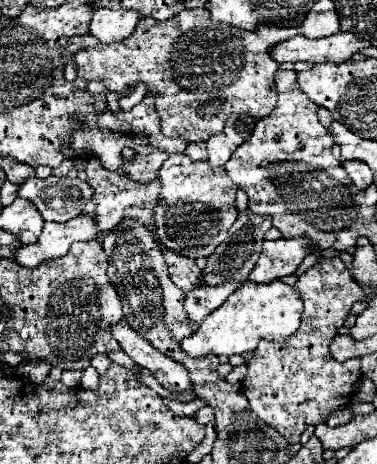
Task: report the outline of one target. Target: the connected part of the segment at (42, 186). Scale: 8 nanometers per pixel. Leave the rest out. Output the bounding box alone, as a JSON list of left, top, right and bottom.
[18,177,92,223]

